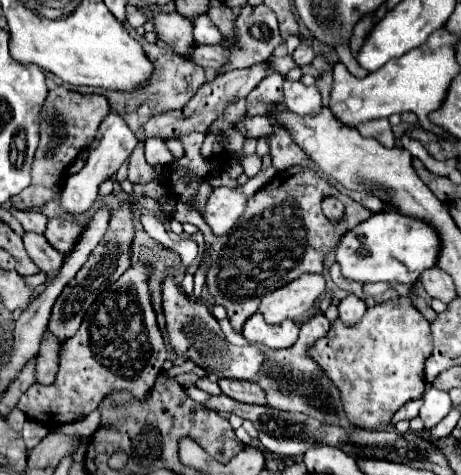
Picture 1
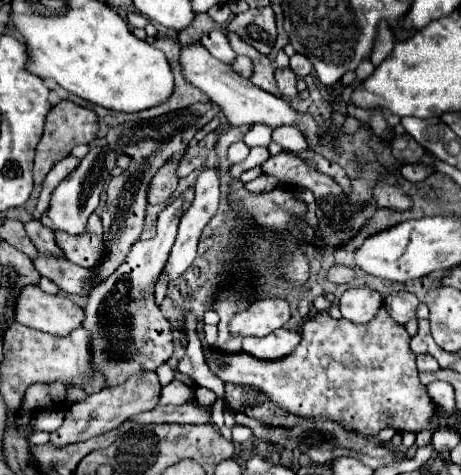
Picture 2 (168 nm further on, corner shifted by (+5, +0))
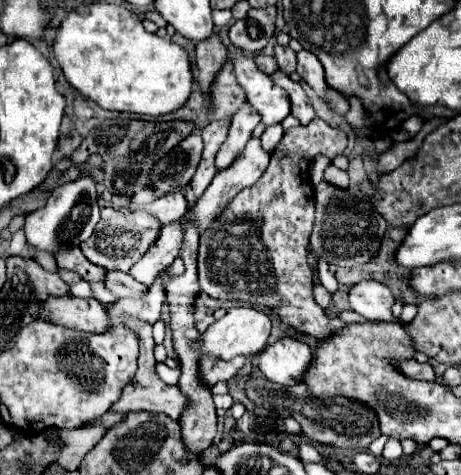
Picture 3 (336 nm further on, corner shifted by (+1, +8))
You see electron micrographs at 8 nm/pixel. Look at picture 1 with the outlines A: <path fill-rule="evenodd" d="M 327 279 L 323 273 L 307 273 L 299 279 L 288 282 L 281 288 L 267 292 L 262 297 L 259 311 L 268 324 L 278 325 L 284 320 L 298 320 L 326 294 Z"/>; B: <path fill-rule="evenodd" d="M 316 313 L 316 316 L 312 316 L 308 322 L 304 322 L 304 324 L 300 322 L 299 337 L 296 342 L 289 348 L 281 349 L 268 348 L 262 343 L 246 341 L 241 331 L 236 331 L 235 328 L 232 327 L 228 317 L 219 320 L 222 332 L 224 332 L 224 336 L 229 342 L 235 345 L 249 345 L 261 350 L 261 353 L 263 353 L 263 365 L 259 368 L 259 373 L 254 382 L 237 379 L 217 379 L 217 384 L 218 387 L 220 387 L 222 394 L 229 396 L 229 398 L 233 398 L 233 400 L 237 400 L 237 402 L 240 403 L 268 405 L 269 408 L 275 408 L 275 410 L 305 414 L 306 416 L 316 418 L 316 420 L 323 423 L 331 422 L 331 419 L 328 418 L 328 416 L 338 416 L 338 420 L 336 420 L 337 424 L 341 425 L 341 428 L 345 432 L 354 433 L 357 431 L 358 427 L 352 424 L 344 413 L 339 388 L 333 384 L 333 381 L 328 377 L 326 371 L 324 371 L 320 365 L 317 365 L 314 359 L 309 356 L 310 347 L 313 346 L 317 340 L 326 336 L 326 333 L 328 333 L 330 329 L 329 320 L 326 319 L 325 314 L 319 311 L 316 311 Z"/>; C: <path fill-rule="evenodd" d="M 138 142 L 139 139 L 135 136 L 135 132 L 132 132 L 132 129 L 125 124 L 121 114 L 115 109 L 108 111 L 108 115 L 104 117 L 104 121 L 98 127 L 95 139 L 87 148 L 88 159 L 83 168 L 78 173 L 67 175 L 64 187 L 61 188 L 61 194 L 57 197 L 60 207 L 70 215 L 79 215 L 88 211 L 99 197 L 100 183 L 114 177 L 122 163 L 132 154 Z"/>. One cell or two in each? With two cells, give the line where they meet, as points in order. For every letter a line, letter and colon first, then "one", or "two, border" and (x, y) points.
A: one
B: two, border (253, 382), (263, 390), (267, 404)
C: one

